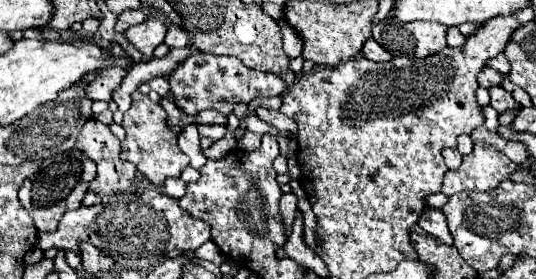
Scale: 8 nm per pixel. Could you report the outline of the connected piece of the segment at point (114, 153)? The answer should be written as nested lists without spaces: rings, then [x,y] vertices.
[[[89,119],[77,137],[77,149],[97,163],[97,177],[91,191],[103,195],[127,191],[135,179],[137,169],[119,159],[121,141],[101,121]]]

